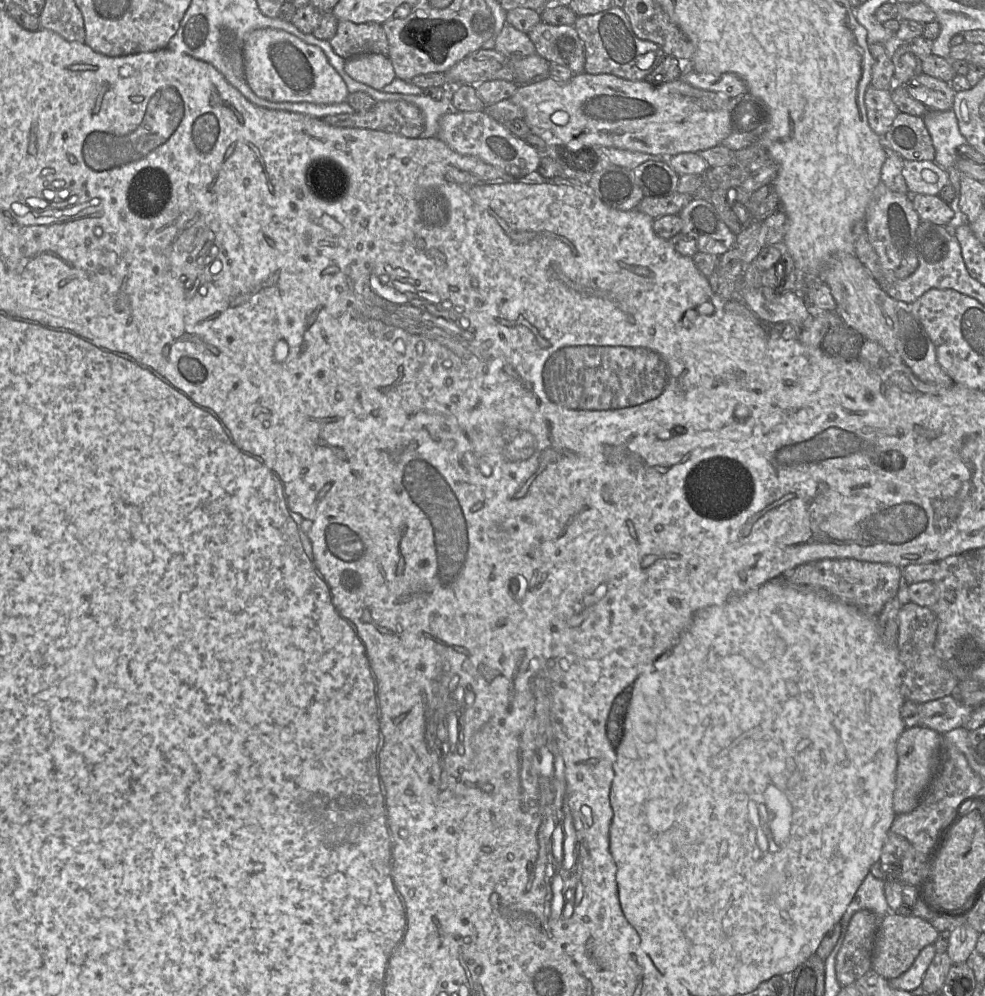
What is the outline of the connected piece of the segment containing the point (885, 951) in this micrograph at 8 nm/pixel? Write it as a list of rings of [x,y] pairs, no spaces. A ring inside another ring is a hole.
[[[888,913],[879,921],[872,951],[871,969],[887,980],[899,977],[911,967],[925,946],[936,941],[938,935],[939,932],[930,921],[913,915]]]

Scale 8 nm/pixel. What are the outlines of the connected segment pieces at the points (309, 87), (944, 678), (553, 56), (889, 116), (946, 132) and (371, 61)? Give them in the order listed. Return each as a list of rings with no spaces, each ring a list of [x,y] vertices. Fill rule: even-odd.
[[[263,28],[250,32],[243,44],[244,77],[252,91],[271,102],[311,102],[336,104],[345,102],[349,90],[343,78],[329,63],[321,48],[307,44],[298,37],[279,29]]]
[[[908,602],[901,606],[897,620],[897,648],[899,659],[904,665],[900,692],[904,699],[922,704],[951,695],[959,680],[936,654],[938,620],[935,612],[930,607]]]
[[[536,24],[528,33],[536,54],[549,63],[568,68],[574,75],[585,72],[585,47],[573,25]]]
[[[869,86],[864,101],[869,126],[878,136],[883,137],[900,112],[891,98],[891,92]]]
[[[953,109],[947,111],[928,110],[923,116],[935,148],[935,162],[943,168],[955,192],[960,192],[961,173],[956,168],[959,159],[957,148],[967,141],[960,133]]]
[[[363,54],[347,59],[344,69],[354,80],[381,91],[396,78],[391,60],[382,54]]]

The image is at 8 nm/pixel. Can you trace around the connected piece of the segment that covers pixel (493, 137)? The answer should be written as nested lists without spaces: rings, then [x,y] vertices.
[[[485,111],[448,113],[442,116],[437,136],[461,155],[475,156],[513,177],[523,177],[537,170],[541,155],[523,139],[512,135]]]

